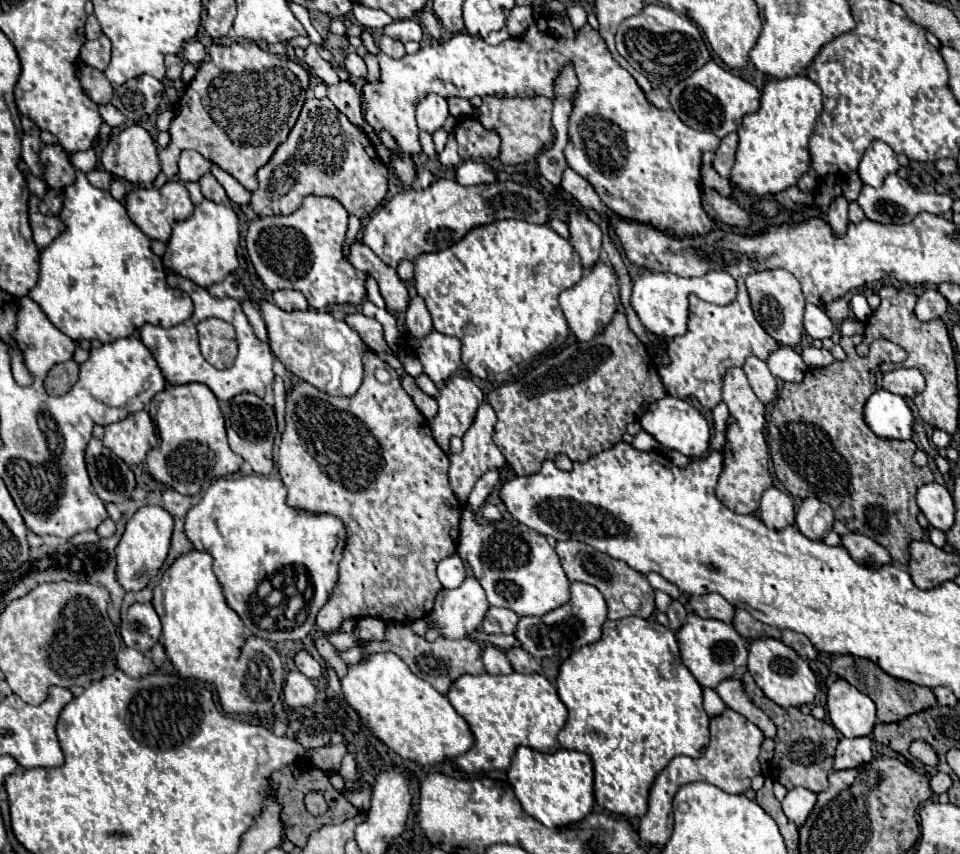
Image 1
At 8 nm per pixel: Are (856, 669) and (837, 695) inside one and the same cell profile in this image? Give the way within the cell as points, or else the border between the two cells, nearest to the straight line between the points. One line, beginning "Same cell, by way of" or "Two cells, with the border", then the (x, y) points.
Two cells, with the border (834, 678), (843, 678), (846, 682), (860, 690), (860, 692), (867, 694), (872, 699), (872, 702), (876, 704), (877, 721)

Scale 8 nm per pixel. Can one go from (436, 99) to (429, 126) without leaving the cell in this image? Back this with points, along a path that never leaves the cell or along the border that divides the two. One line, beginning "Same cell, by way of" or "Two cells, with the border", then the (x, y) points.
Same cell, by way of (432, 100)

